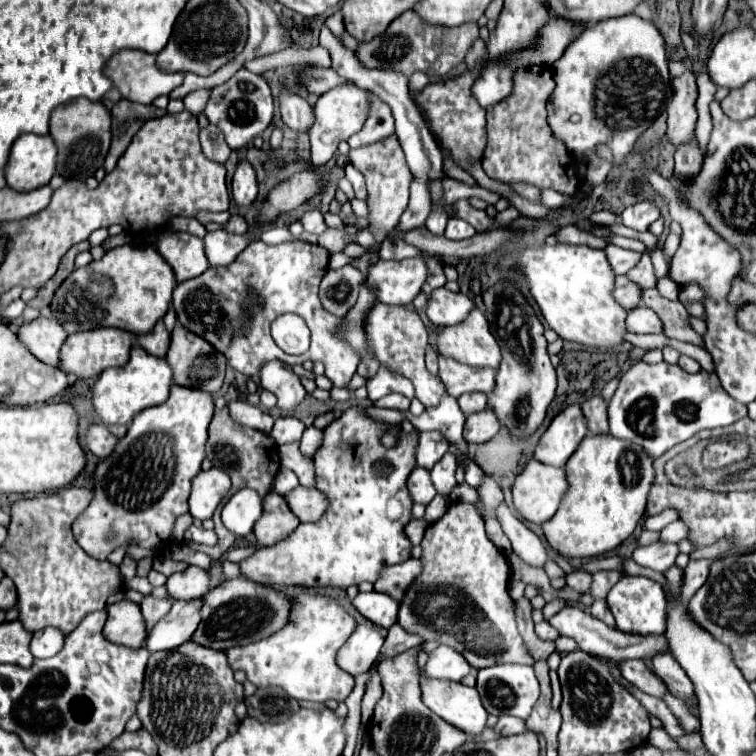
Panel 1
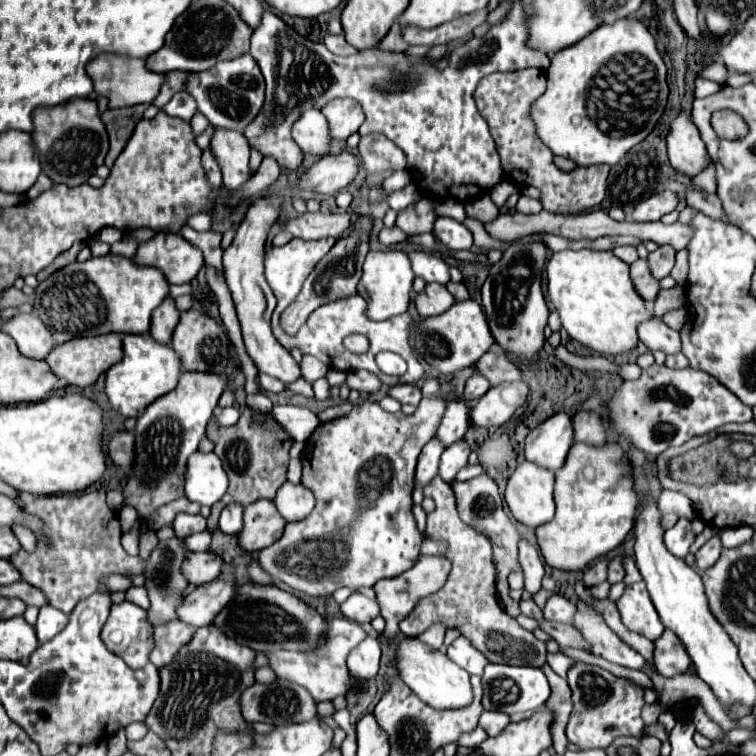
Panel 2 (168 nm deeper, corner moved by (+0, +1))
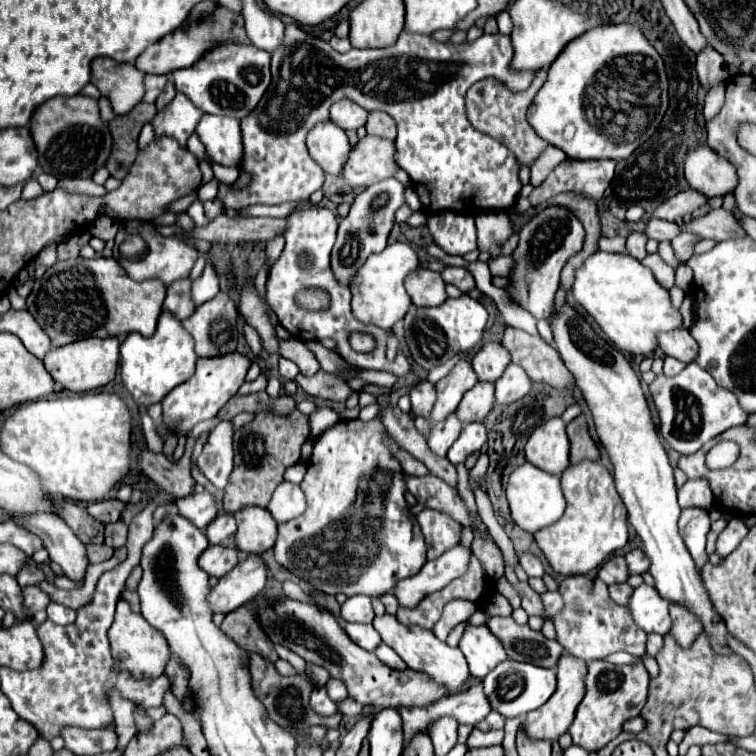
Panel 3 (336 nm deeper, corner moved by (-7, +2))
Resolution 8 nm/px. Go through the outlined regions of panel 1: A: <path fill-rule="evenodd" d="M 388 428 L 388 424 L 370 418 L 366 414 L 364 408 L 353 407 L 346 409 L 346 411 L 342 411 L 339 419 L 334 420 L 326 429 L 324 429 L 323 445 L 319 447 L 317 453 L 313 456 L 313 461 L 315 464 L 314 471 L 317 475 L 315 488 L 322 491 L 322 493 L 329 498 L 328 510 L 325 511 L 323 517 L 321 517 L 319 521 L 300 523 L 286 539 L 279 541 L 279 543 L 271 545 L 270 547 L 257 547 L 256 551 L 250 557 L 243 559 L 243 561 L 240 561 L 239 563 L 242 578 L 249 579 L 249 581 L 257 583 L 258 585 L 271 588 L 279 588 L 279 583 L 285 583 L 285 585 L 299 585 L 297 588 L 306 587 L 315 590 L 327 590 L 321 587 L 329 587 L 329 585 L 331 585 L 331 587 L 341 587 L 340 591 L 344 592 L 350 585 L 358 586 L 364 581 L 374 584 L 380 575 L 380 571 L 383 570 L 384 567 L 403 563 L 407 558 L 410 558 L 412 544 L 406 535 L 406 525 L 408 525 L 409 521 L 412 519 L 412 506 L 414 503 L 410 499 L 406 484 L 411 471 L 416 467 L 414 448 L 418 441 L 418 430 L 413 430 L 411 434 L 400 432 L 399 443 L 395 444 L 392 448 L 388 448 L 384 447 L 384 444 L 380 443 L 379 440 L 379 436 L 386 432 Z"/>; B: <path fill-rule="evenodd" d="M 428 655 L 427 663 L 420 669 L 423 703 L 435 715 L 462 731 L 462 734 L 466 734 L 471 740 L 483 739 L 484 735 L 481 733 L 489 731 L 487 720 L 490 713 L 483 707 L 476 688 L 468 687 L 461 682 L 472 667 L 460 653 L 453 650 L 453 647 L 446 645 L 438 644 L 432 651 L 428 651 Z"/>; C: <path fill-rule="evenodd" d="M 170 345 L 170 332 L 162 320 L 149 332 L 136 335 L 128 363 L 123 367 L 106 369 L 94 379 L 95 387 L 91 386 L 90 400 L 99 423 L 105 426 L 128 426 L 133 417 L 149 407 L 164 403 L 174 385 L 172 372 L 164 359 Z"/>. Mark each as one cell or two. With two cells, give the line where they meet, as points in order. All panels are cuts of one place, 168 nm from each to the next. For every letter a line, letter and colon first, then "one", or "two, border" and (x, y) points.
A: one
B: two, border (421, 677), (441, 679), (460, 681)
C: two, border (135, 344), (141, 346), (152, 355), (163, 358)

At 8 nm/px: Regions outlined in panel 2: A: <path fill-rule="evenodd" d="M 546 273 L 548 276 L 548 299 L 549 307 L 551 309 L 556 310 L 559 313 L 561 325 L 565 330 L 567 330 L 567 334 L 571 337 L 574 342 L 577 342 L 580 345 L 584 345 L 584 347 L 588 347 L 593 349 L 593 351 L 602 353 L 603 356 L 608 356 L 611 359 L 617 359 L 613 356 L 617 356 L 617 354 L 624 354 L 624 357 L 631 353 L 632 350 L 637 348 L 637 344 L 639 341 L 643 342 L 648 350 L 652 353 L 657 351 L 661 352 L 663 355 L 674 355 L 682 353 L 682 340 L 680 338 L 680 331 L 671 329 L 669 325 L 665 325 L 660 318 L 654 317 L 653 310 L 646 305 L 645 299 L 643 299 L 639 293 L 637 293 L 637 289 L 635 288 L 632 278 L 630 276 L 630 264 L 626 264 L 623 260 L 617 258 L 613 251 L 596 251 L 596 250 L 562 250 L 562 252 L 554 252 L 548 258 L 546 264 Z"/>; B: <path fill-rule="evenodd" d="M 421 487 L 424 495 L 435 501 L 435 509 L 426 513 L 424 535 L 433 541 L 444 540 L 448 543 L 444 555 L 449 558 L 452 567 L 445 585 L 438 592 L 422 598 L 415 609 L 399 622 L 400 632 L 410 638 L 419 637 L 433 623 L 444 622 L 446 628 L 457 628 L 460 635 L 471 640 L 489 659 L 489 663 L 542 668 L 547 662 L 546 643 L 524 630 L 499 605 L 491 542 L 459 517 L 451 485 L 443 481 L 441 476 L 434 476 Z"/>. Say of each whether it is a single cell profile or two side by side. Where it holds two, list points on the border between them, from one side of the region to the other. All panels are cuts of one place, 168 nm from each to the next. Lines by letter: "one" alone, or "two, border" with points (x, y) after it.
A: two, border (653, 317), (643, 321), (637, 327), (637, 335), (640, 340)
B: one

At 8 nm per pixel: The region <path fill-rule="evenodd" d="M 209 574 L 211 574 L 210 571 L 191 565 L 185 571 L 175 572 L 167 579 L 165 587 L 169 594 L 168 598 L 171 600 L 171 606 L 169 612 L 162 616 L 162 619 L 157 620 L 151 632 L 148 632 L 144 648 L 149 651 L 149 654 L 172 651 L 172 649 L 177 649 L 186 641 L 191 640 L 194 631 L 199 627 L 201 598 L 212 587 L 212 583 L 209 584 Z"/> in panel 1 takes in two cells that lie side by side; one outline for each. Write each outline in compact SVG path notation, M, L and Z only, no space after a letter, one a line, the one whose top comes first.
M189 566L185 571L175 572L167 579L165 587L170 600L192 601L206 595L212 583L209 584L210 571L197 566Z
M201 598L192 601L172 600L169 612L148 632L144 648L153 654L172 651L191 640L200 622Z

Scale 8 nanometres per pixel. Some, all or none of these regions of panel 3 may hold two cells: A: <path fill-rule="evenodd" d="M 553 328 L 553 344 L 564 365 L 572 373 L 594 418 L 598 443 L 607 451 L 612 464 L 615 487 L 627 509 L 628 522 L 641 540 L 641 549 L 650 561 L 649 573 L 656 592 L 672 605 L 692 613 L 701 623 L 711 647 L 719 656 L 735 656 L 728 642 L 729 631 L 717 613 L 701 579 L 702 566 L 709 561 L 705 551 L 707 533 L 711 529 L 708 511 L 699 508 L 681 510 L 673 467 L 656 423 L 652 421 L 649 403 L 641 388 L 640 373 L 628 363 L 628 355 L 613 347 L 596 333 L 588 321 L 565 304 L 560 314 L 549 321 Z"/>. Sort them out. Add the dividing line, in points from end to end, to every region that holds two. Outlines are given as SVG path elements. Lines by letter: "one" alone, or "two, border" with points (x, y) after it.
A: two, border (681, 510), (677, 520), (678, 534), (692, 560), (700, 570)

